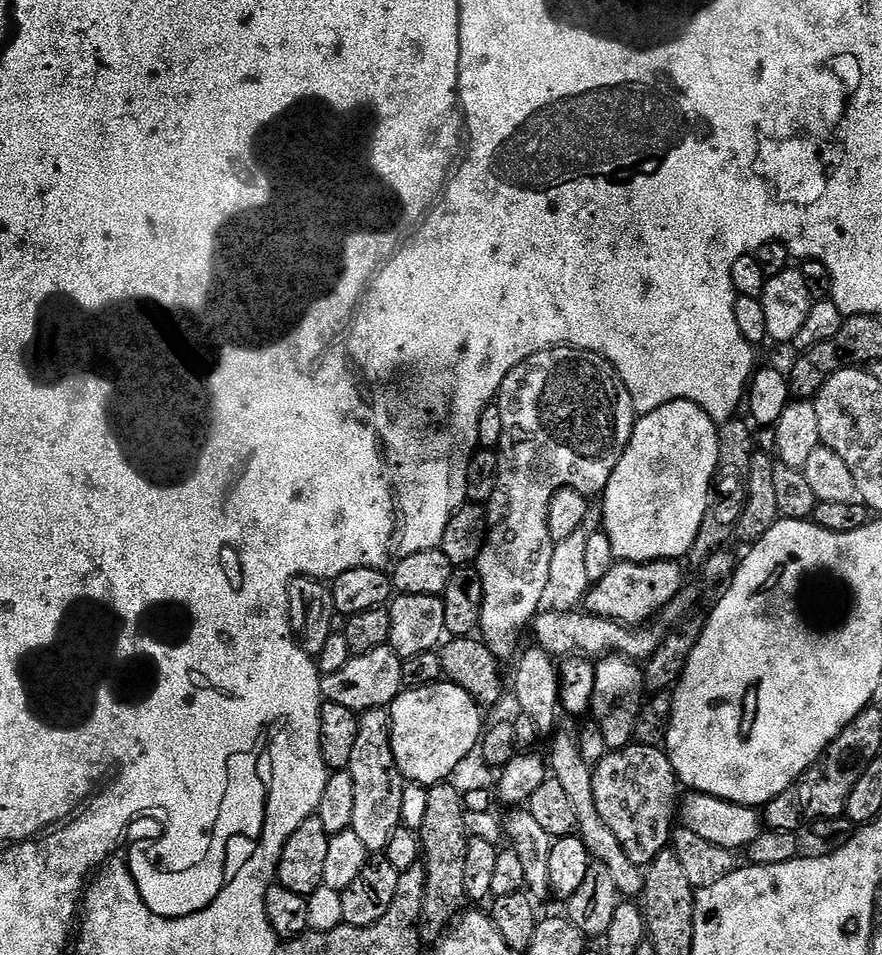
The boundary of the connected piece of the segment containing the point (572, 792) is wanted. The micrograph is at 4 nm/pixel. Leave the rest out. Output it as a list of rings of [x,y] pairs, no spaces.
[[[561,723],[551,733],[552,745],[546,751],[546,763],[550,769],[551,779],[557,780],[566,789],[570,802],[574,806],[574,815],[578,818],[576,827],[578,837],[585,844],[591,859],[610,870],[610,878],[614,878],[614,886],[624,898],[640,898],[644,894],[645,869],[626,858],[626,850],[618,846],[618,838],[602,822],[602,814],[598,814],[598,806],[594,806],[594,782],[592,781],[593,765],[588,764],[584,752],[580,749],[580,740],[576,737],[576,728],[572,724]]]

